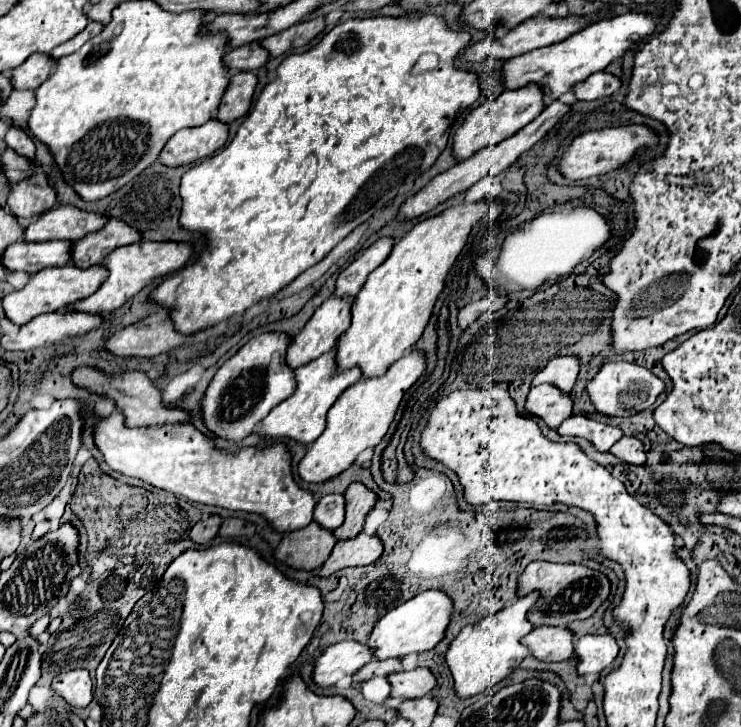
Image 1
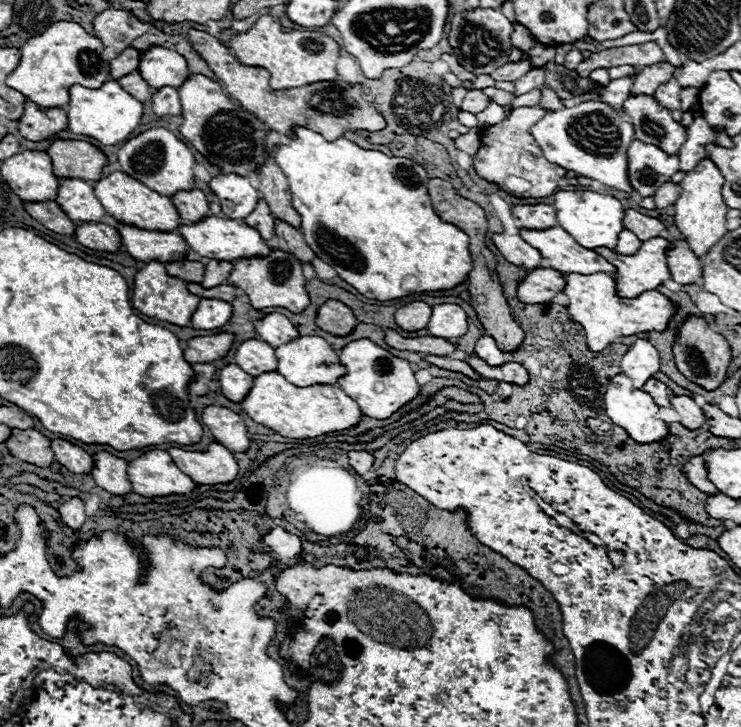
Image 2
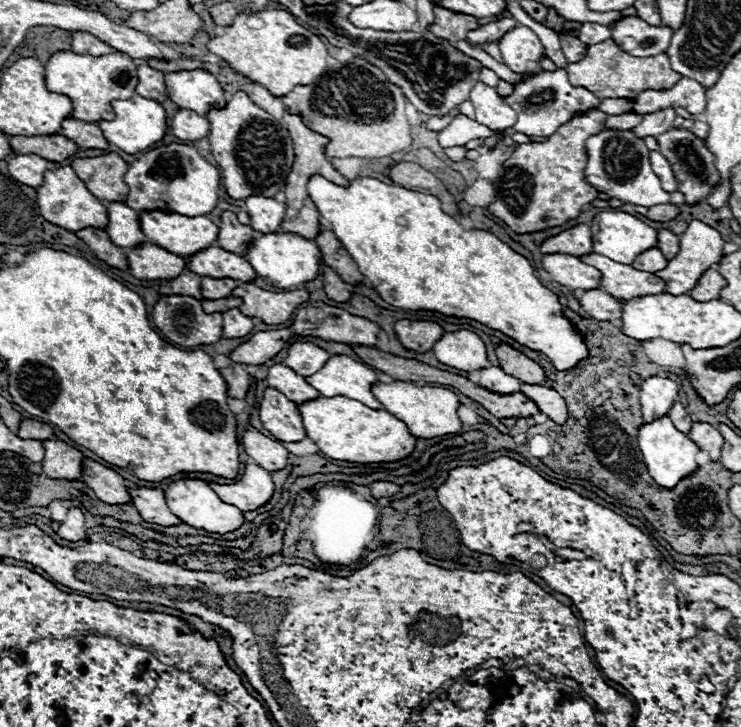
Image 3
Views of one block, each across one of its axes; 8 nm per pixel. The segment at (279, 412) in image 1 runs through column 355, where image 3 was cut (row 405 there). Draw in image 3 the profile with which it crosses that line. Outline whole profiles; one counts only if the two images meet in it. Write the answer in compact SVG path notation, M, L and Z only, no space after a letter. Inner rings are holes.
M342 354L330 356L320 372L316 372L314 376L306 376L306 382L314 384L314 388L318 388L318 392L322 392L322 396L326 398L346 396L374 410L382 410L384 406L372 394L372 386L376 384L376 380L378 376L372 368Z

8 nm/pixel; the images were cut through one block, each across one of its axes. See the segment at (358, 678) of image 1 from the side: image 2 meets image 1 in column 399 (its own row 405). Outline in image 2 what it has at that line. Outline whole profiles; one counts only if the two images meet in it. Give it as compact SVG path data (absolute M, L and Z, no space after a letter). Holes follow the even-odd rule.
M650 378L650 382L646 382L644 386L644 392L648 392L658 406L666 406L666 408L670 406L670 390L662 382Z

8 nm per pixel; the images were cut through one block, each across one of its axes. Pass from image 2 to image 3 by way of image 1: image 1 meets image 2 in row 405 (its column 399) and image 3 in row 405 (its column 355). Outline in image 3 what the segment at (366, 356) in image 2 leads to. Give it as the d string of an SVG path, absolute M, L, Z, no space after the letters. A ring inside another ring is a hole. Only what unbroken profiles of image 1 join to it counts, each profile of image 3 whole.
M378 382L372 388L374 396L384 404L384 408L398 416L398 420L404 420L404 424L410 428L410 432L416 438L438 438L446 434L460 434L462 432L462 420L458 416L458 406L460 400L454 392L446 388L436 388L436 386L412 386L408 382L394 382L394 384L384 384Z

